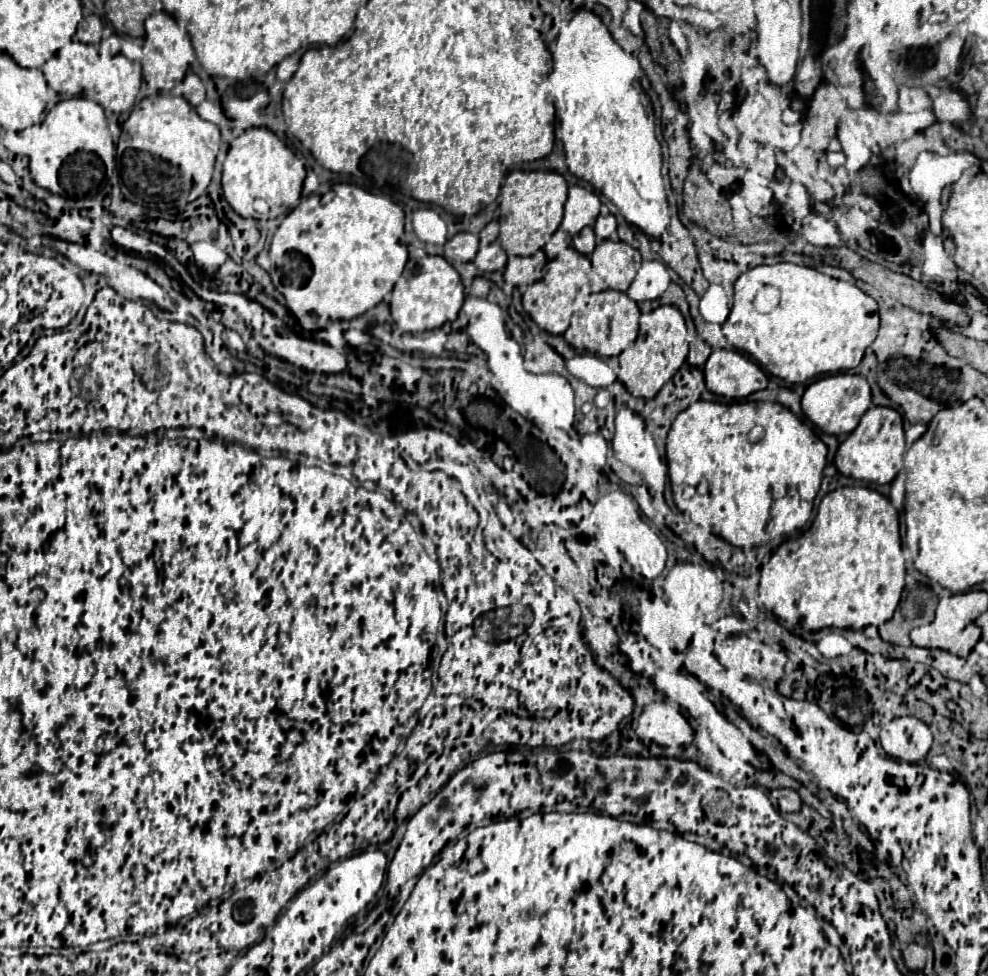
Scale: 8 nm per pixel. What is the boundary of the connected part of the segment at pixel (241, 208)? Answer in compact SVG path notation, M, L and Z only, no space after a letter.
M252 128L240 134L222 162L222 198L240 216L278 218L292 210L302 196L304 166L292 156L286 144L268 128Z

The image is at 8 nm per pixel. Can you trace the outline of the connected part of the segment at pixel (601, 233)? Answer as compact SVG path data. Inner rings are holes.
M600 216L596 226L594 226L594 232L596 232L598 240L612 240L612 238L616 238L616 220L612 216Z

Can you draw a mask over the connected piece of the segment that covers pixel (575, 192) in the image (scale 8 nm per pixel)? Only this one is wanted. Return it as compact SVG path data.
M572 186L570 198L566 202L562 230L568 234L578 234L586 226L594 226L598 216L600 216L600 196L592 190Z

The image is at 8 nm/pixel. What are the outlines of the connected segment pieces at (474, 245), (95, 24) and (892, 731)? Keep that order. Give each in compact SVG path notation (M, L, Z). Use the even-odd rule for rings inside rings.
M462 232L456 234L454 238L448 240L446 248L446 258L452 262L472 262L478 252L478 234L472 232Z
M88 16L78 28L78 38L86 44L98 44L102 38L102 28L100 16Z
M894 718L880 730L880 744L892 758L904 762L922 762L932 748L932 734L928 726L914 718Z

